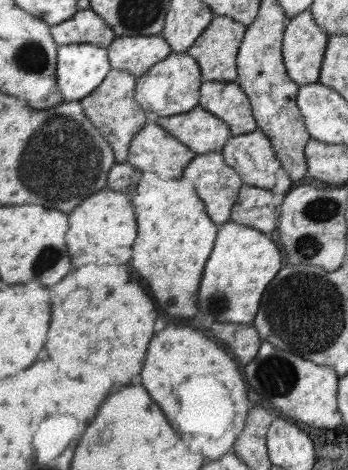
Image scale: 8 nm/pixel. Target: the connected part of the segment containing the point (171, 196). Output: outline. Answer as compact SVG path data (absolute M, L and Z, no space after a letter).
M125 161L110 168L107 185L117 193L127 193L135 201L135 213L139 213L139 241L135 241L135 257L131 257L133 269L149 285L165 313L191 317L201 269L211 253L218 226L209 221L193 184L183 177L161 179L157 173L141 172Z

